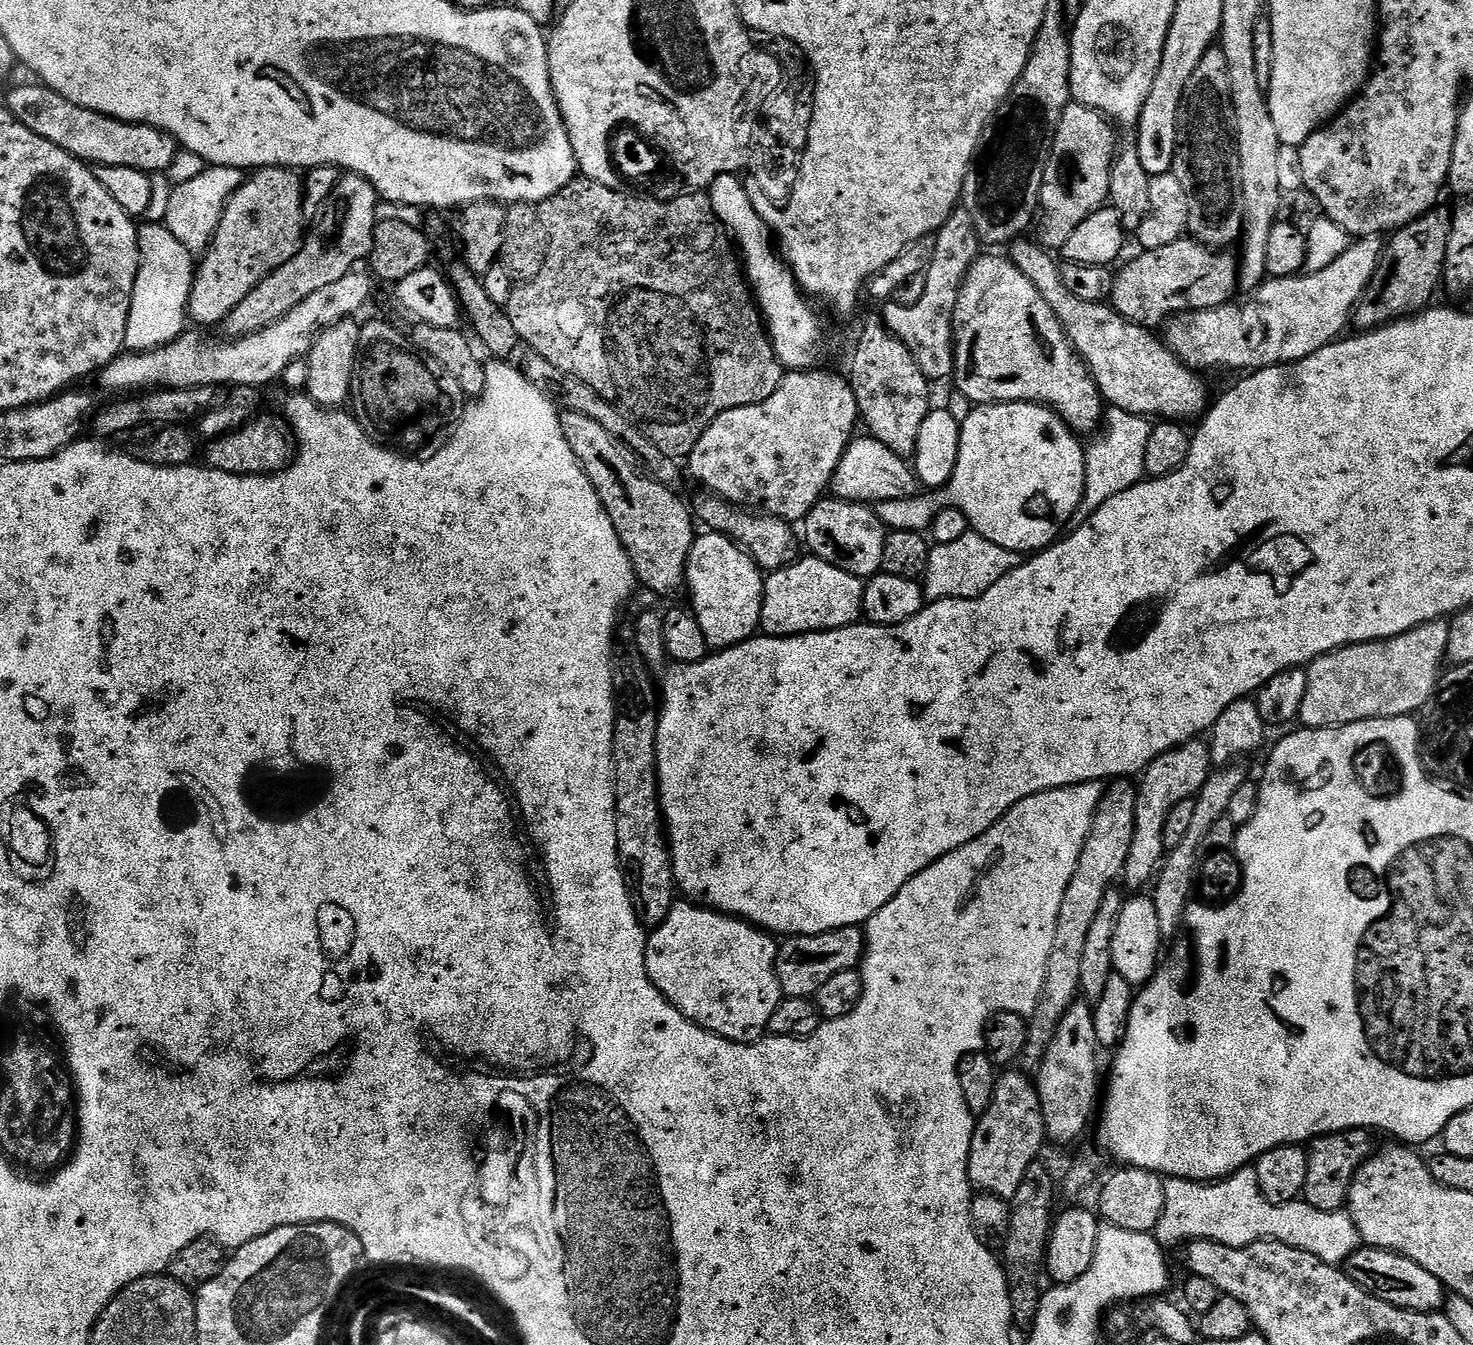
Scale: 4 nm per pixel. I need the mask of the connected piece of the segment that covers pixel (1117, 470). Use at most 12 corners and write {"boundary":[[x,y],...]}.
{"boundary":[[1114,407],[1085,449],[1083,498],[1067,533],[1140,483],[1153,427]]}

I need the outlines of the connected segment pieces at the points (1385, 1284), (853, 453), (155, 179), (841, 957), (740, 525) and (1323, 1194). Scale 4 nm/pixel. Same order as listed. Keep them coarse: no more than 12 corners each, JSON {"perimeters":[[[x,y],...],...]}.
{"perimeters":[[[1361,1246],[1346,1271],[1382,1302],[1439,1309],[1444,1283],[1385,1248]],[[871,434],[834,470],[838,500],[917,495],[913,465]],[[205,166],[173,187],[151,175],[147,219],[193,254],[212,243],[245,169]],[[859,927],[789,936],[776,949],[785,996],[815,997],[862,959]],[[715,494],[694,504],[707,529],[730,536],[763,571],[794,554],[789,521]],[[1362,1128],[1307,1145],[1305,1204],[1341,1211],[1373,1133]]]}

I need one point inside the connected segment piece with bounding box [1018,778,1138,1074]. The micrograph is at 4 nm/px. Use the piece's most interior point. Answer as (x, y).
(1102, 859)

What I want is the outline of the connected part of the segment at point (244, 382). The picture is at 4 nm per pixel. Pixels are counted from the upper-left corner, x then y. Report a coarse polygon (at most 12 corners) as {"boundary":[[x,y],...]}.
{"boundary":[[353,270],[280,320],[211,340],[188,330],[125,351],[100,380],[124,394],[277,381],[325,328],[357,315]]}

